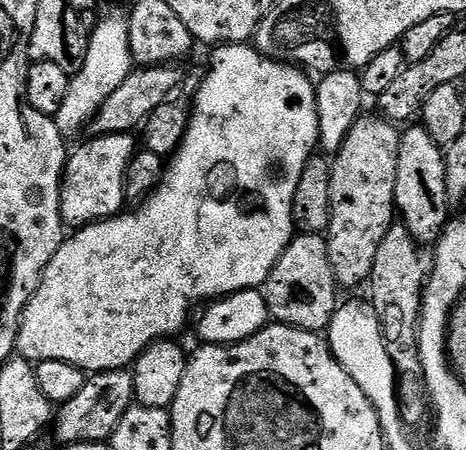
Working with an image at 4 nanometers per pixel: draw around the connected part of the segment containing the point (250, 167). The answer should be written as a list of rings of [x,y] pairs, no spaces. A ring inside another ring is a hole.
[[[234,43],[218,46],[214,51],[217,52],[213,55],[213,64],[210,65],[209,72],[204,72],[201,88],[197,90],[197,97],[193,101],[189,128],[185,130],[180,147],[168,160],[157,188],[140,206],[129,209],[133,211],[126,210],[111,219],[102,219],[100,223],[93,223],[90,227],[74,230],[57,250],[55,257],[51,257],[41,275],[41,284],[25,306],[25,315],[21,319],[21,331],[17,335],[17,351],[20,358],[30,361],[67,361],[86,373],[132,368],[137,358],[150,345],[177,337],[184,329],[192,307],[200,308],[210,301],[224,299],[226,295],[260,288],[267,281],[271,269],[275,269],[279,257],[283,257],[287,245],[295,238],[293,203],[297,200],[299,181],[303,177],[307,161],[314,158],[319,147],[319,113],[316,112],[317,89],[314,80],[309,80],[310,76],[300,66],[266,59],[253,45]]]

